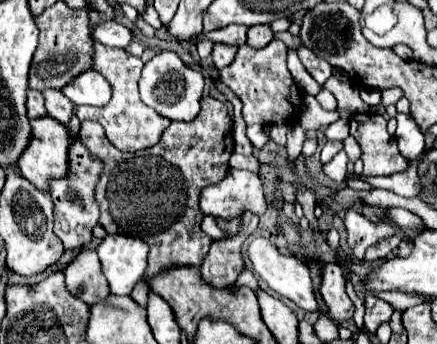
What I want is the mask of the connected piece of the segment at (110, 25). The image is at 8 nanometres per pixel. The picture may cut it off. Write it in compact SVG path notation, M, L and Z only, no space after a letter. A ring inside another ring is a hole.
M108 21L108 23L98 25L98 27L92 31L92 35L94 35L100 43L104 43L104 45L108 45L108 47L126 49L126 47L132 43L132 31L130 31L128 27L124 27L124 25L120 25L120 23L116 23L116 21Z

